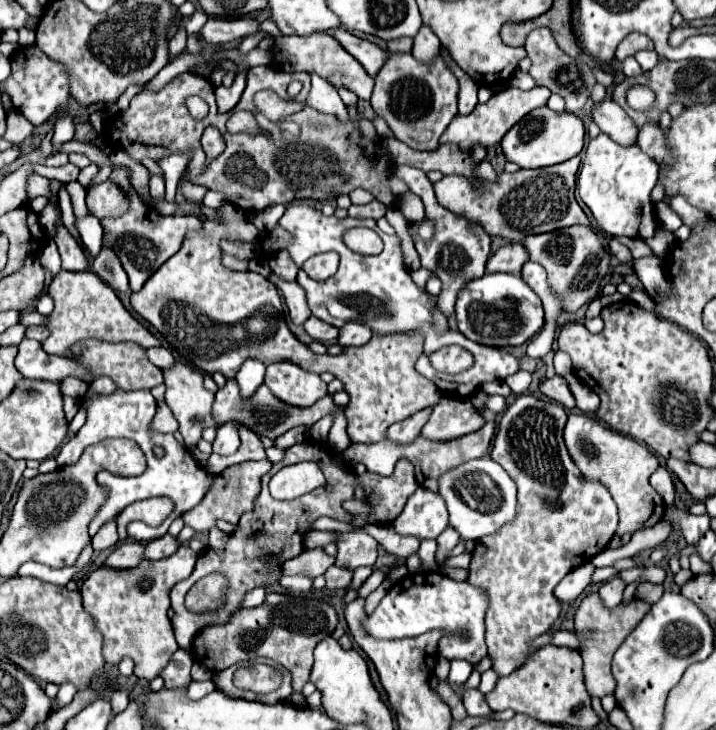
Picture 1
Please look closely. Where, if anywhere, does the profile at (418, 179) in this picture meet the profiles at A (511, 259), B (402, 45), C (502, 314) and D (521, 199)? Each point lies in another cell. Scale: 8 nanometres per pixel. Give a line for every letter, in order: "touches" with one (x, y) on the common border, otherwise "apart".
A: touches (486, 263)
B: apart
C: touches (463, 287)
D: touches (458, 214)

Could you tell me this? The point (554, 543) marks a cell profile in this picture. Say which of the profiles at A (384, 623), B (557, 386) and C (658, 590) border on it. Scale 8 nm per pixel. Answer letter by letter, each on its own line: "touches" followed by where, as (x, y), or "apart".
A: touches (485, 611)
B: touches (560, 403)
C: apart

